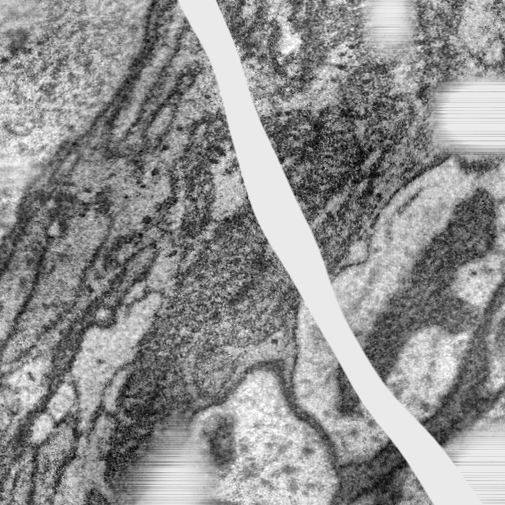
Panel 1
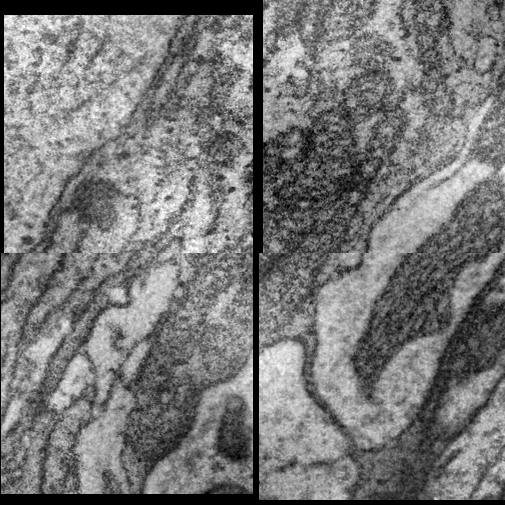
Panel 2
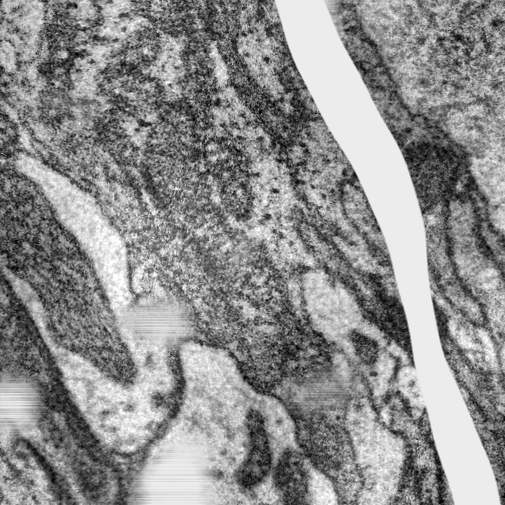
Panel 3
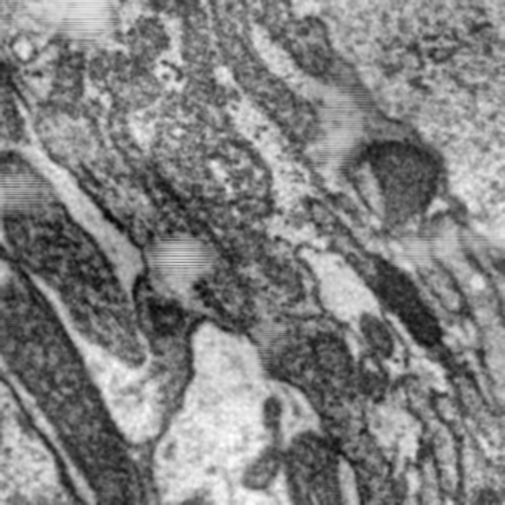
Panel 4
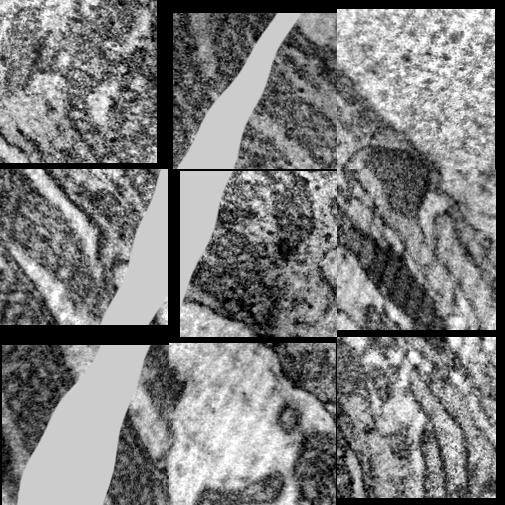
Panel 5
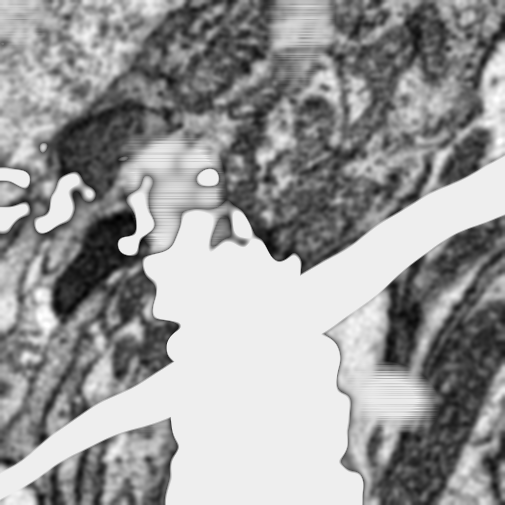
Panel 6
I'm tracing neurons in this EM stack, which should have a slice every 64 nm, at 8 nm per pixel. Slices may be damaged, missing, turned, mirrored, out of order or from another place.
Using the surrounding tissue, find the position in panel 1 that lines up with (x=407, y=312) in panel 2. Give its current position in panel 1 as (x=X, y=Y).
(x=417, y=310)

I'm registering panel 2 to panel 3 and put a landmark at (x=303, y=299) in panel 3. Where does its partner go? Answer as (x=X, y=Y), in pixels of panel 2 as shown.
(x=181, y=280)

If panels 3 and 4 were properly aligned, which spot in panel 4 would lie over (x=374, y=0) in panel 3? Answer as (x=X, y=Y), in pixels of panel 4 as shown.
(x=348, y=9)

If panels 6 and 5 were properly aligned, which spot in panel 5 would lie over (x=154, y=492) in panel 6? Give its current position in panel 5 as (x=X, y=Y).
(x=367, y=477)

